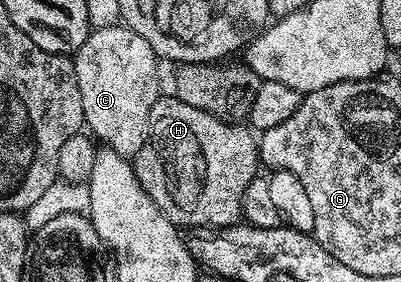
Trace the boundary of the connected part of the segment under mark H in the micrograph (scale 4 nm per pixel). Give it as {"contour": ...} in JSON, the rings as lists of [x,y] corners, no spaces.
{"contour":[[[175,96],[158,97],[156,104],[151,108],[147,140],[132,159],[133,171],[147,196],[151,196],[161,213],[178,227],[224,228],[236,226],[242,221],[243,192],[247,192],[247,184],[251,184],[251,180],[259,174],[258,139],[242,126],[223,118],[216,118],[214,114],[203,112],[198,106],[183,104],[183,100]]]}

